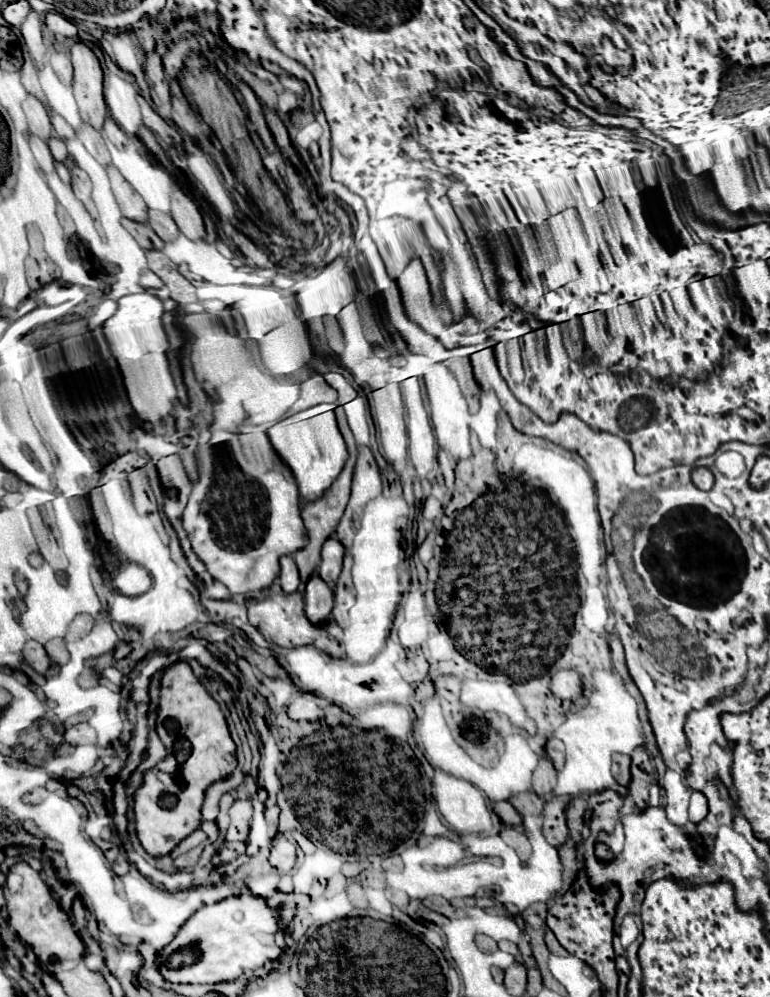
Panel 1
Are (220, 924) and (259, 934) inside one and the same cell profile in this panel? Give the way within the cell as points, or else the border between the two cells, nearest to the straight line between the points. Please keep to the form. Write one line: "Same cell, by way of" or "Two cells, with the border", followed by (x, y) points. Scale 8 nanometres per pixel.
Same cell, by way of (240, 929)

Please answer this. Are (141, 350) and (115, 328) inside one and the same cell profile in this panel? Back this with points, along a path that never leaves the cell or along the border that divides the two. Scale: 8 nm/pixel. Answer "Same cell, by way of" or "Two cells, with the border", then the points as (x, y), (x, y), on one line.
Same cell, by way of (130, 338)

